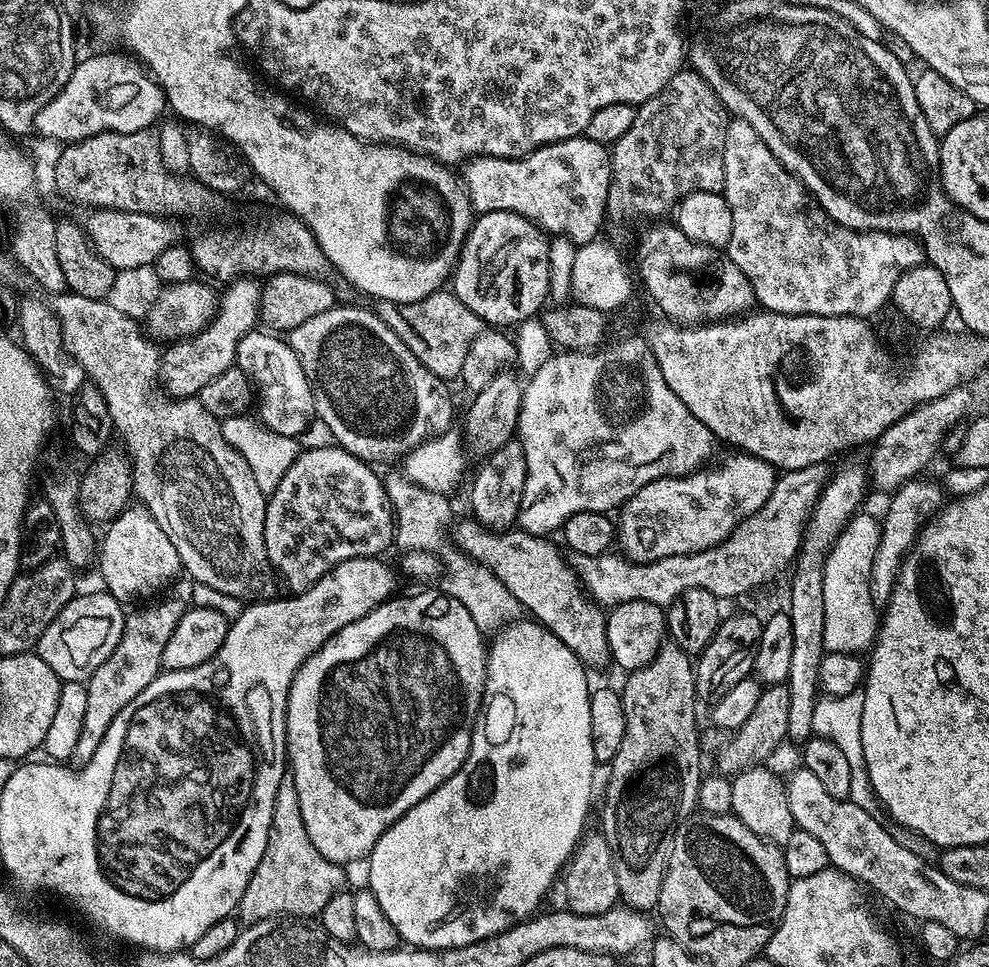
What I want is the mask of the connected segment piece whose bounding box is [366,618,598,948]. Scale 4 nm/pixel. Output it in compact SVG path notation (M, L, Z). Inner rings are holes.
M520 618L506 623L495 633L496 641L489 643L487 653L487 676L484 679L484 698L482 719L472 730L472 745L462 762L462 766L442 786L438 786L429 796L422 798L418 806L406 810L378 838L374 850L366 857L368 864L367 887L378 898L382 914L390 918L394 930L398 930L401 941L408 946L421 948L457 948L470 946L482 938L490 938L505 932L515 924L521 924L533 915L535 908L548 892L552 883L557 883L562 869L572 858L576 845L585 835L584 822L588 818L588 807L592 804L592 779L596 776L598 765L594 758L594 742L590 738L590 683L589 673L580 659L554 635L531 618Z

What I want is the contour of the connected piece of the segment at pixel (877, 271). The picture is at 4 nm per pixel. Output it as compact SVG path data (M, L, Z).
M788 184L792 192L723 192L726 202L730 206L730 214L734 218L734 230L730 230L730 242L726 254L746 274L746 278L752 287L755 303L761 309L769 312L781 312L787 316L862 316L872 318L883 304L887 305L892 298L894 282L906 270L918 268L925 263L924 246L919 239L912 234L901 234L898 232L858 232L854 228L842 226L816 200L813 200L808 189L803 184Z

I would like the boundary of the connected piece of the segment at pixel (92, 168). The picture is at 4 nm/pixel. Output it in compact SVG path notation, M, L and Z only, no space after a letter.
M145 130L138 133L102 132L94 137L69 143L61 147L60 157L56 160L56 188L64 196L78 200L84 206L92 208L113 208L127 212L141 212L151 216L185 216L196 224L216 224L205 232L200 232L190 241L192 257L197 269L205 272L209 281L243 280L245 278L267 278L277 276L280 272L302 274L303 276L319 277L320 272L333 271L333 266L326 258L322 246L318 246L316 235L304 223L287 210L280 212L256 212L253 216L236 216L233 220L220 220L220 208L212 204L218 200L217 193L207 188L201 180L188 174L177 174L168 171L163 164L160 153L160 137L155 131Z

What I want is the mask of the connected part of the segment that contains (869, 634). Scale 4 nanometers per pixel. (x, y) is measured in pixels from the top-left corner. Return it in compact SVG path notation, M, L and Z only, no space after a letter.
M861 511L849 520L848 525L836 540L836 545L828 551L824 560L824 593L826 594L826 634L824 646L829 652L850 652L864 654L876 643L878 627L878 605L872 599L872 571L874 558L880 545L881 521L876 520L870 513Z

